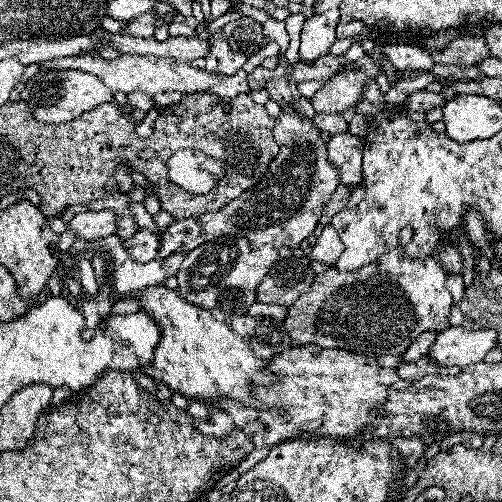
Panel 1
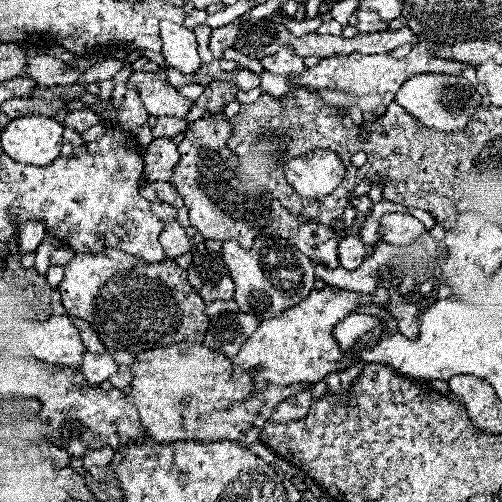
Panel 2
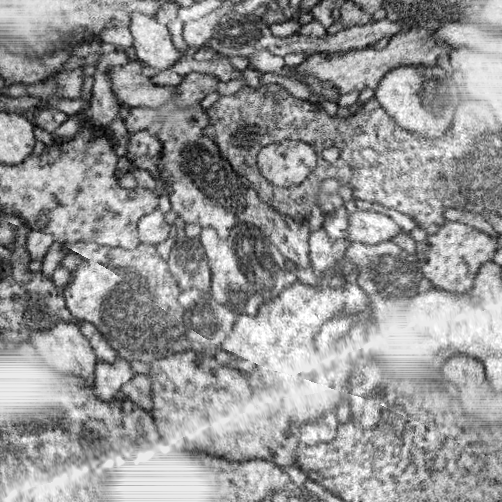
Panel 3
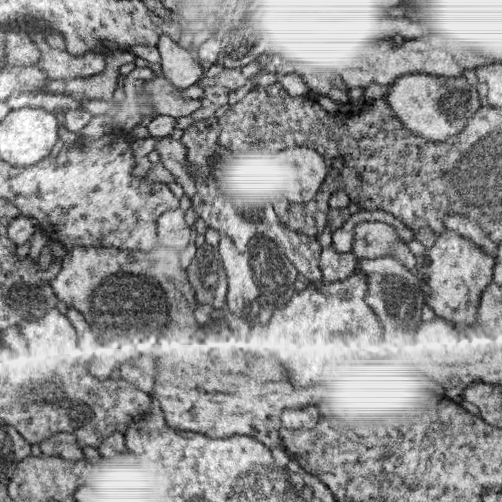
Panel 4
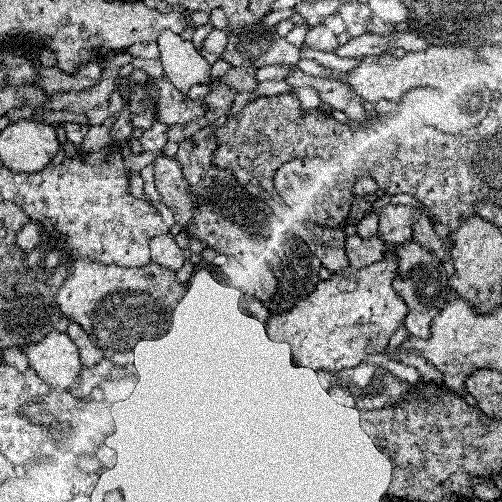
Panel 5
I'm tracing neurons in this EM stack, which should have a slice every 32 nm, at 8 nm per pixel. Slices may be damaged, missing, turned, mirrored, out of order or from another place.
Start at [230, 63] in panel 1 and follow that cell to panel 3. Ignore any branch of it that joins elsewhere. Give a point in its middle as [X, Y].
[263, 62]

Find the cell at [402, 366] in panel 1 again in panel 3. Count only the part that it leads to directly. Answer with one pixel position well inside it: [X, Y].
[108, 377]

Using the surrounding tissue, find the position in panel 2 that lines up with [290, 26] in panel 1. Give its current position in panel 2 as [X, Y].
[207, 33]

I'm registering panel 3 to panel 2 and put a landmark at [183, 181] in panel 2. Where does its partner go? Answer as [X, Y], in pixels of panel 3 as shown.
[163, 167]

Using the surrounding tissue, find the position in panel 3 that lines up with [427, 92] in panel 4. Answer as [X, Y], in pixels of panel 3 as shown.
[410, 87]

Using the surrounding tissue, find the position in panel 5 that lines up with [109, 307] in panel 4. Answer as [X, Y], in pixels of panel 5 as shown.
[109, 319]

